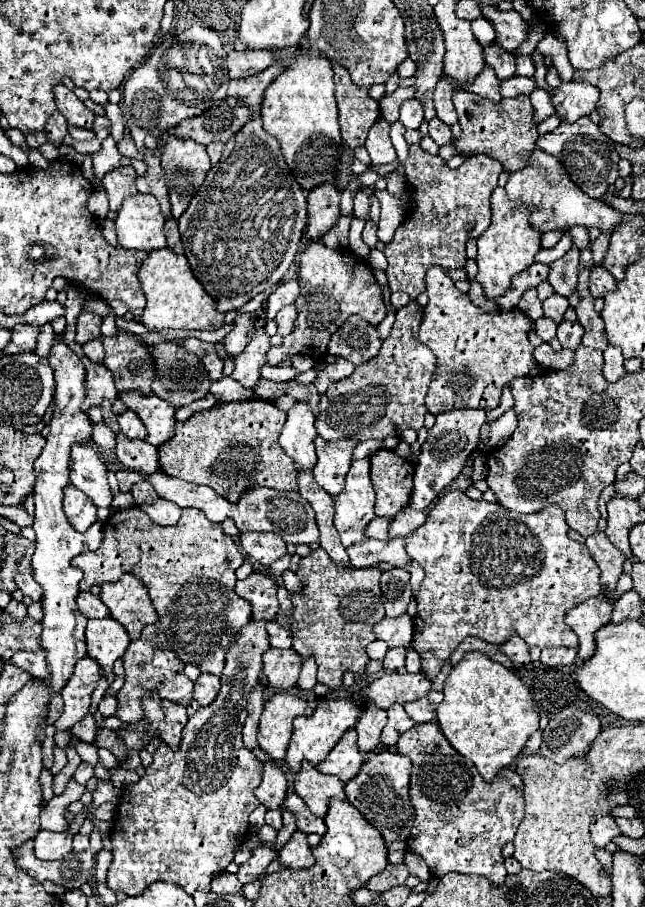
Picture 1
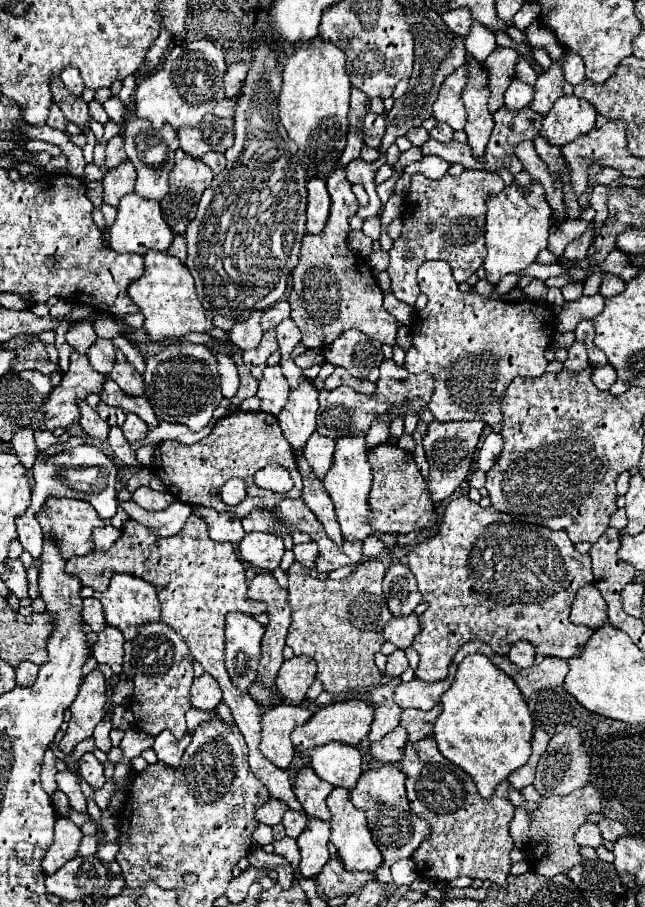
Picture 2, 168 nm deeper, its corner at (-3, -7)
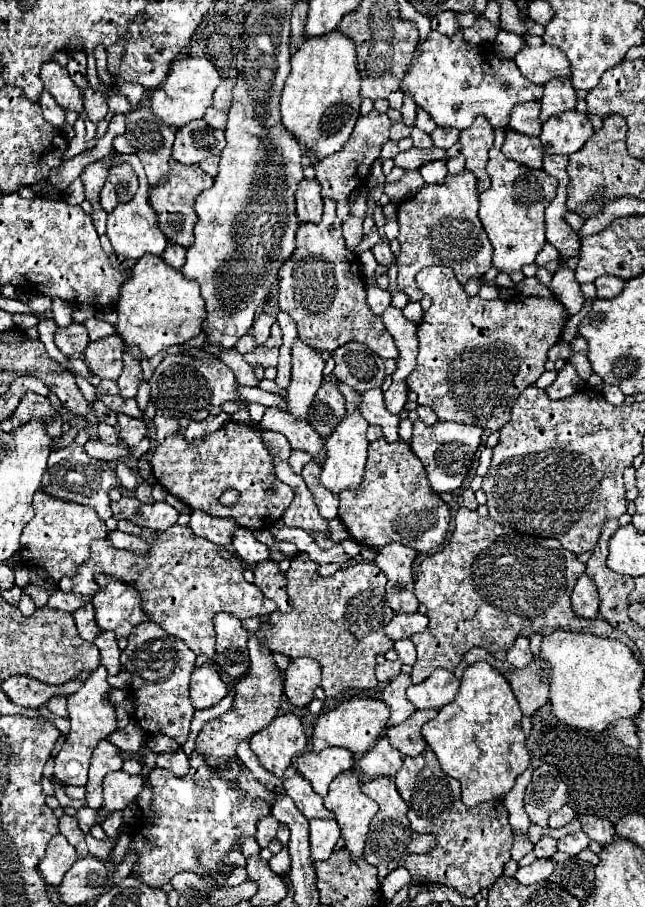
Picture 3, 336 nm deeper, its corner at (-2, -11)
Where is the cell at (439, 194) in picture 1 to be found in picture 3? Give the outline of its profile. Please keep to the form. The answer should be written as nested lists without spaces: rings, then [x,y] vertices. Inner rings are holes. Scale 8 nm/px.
[[[463,170],[461,174],[447,174],[441,184],[425,184],[413,198],[399,204],[399,244],[401,254],[397,258],[397,284],[411,302],[420,302],[424,293],[415,284],[415,274],[427,266],[449,266],[459,284],[465,284],[469,278],[481,278],[491,268],[493,246],[487,238],[487,232],[477,216],[477,178]]]

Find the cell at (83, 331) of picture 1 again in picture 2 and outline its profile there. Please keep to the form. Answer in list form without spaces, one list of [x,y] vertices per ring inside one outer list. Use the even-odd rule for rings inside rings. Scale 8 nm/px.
[[[78,322],[76,326],[72,326],[72,328],[66,332],[66,342],[68,342],[74,350],[78,350],[80,354],[88,352],[88,348],[94,344],[96,338],[98,338],[98,336],[96,336],[96,330],[94,330],[94,326],[92,326],[90,322]]]

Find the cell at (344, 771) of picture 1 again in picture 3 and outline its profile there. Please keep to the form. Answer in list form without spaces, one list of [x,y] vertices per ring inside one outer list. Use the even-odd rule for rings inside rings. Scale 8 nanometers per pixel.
[[[327,748],[323,752],[305,752],[297,758],[299,774],[311,782],[319,796],[327,796],[331,780],[353,768],[353,756],[343,748]]]

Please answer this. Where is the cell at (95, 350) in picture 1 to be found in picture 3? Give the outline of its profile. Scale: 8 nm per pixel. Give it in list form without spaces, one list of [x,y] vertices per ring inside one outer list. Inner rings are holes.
[[[113,334],[95,342],[89,342],[89,346],[83,352],[83,358],[93,374],[97,374],[101,380],[117,380],[121,374],[121,356],[125,352],[123,340]]]

